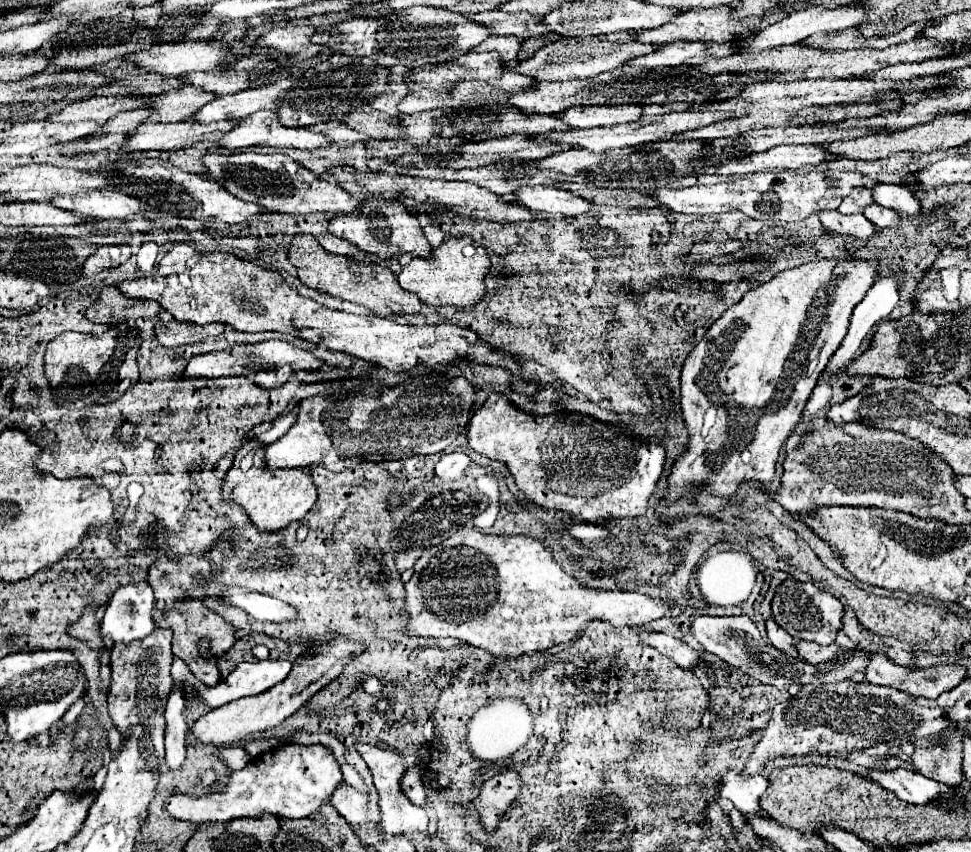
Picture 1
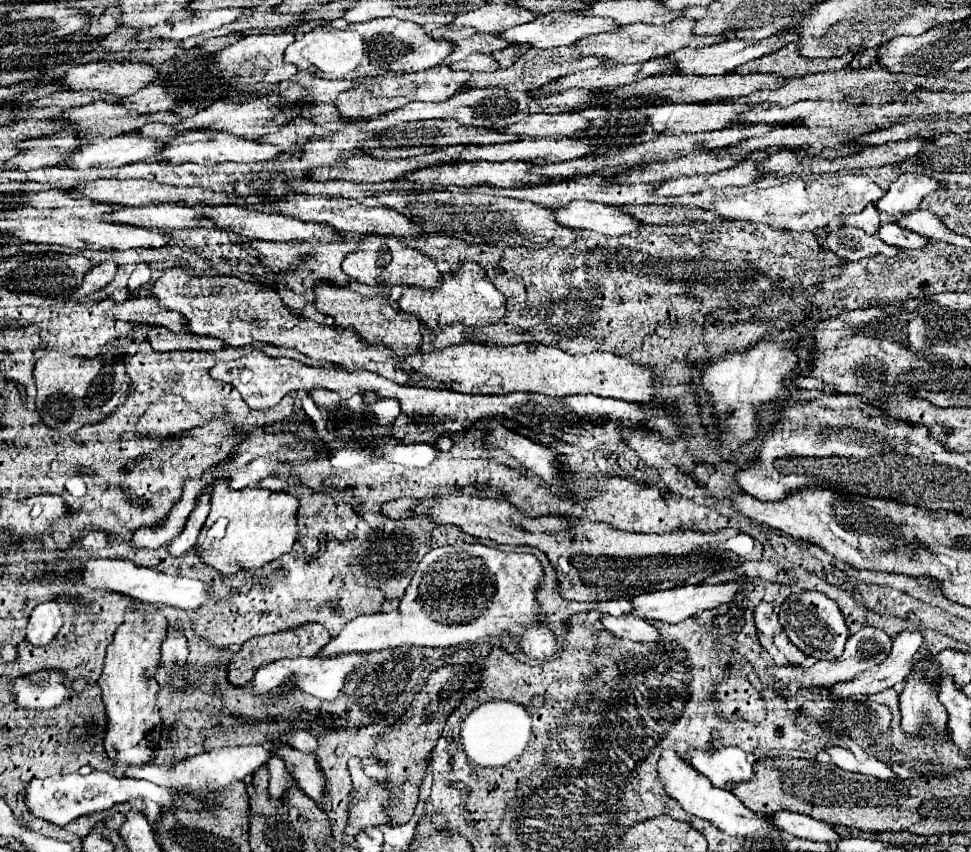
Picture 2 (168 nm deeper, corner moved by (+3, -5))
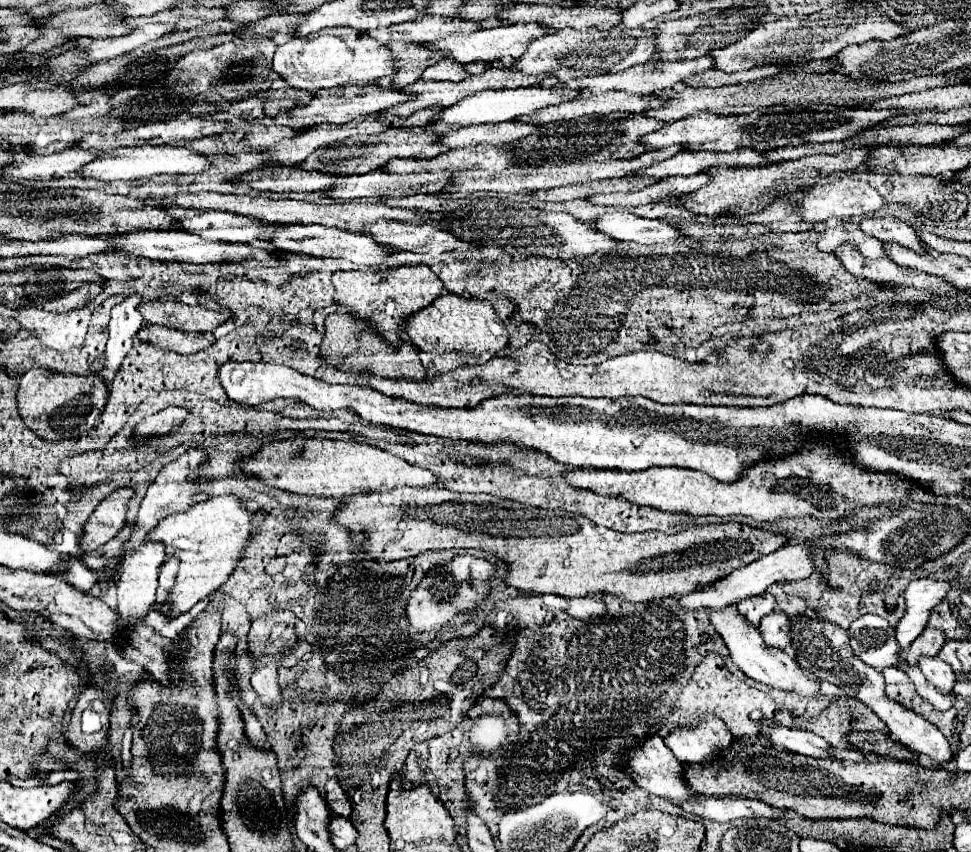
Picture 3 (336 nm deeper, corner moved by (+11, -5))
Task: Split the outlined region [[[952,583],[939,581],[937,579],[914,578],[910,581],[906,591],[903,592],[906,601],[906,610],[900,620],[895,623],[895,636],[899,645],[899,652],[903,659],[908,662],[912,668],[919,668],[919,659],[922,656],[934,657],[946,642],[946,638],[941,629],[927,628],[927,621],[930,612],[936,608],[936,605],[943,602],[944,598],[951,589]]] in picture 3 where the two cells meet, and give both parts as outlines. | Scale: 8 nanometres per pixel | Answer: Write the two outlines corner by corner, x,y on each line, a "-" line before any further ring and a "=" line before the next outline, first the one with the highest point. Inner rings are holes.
931,577
914,578
914,581
910,581
903,592
906,601
905,613
894,625
900,653
906,652
917,635
927,628
930,612
943,602
951,585
952,583
=
924,628
924,631
917,635
916,640
909,646
906,652
902,653
903,659
912,668
919,668
919,659
922,656
934,657
946,642
941,629

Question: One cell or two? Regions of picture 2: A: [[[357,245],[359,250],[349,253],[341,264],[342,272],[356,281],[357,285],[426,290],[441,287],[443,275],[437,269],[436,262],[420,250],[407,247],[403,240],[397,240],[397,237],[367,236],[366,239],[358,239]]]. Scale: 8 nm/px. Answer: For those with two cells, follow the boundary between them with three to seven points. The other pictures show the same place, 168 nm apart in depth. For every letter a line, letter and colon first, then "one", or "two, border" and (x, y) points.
A: one

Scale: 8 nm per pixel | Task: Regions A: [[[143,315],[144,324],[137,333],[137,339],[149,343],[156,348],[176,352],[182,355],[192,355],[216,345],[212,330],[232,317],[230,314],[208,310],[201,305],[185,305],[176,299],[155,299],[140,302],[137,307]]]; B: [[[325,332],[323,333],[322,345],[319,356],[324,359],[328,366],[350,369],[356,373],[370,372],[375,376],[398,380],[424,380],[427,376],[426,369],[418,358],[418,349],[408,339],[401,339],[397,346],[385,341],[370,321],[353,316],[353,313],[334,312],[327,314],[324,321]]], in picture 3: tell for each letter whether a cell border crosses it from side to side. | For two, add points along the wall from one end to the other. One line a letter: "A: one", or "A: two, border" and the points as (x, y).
A: two, border (144, 323), (161, 324), (190, 332), (210, 332)
B: one

